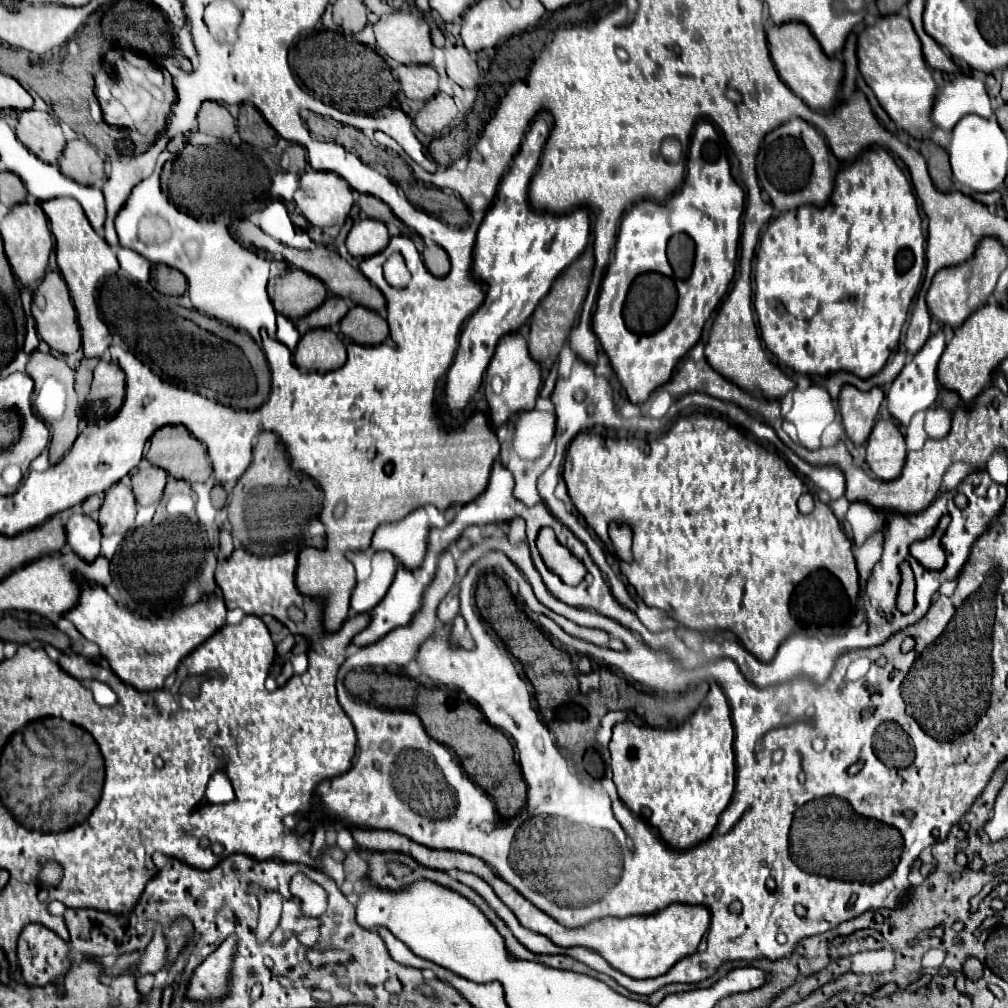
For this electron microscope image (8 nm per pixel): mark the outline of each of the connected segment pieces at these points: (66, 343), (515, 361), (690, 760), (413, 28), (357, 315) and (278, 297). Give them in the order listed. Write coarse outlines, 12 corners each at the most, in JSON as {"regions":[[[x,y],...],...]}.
{"regions":[[[47,271],[33,293],[39,337],[63,355],[81,347],[69,289]],[[505,335],[484,382],[489,425],[535,409],[539,363]],[[719,685],[675,731],[615,725],[619,799],[685,851],[731,801]],[[391,13],[375,25],[379,49],[403,65],[429,65],[423,17]],[[353,307],[341,333],[353,343],[379,345],[389,337],[387,321]],[[299,269],[269,279],[277,313],[293,321],[327,299],[323,281]]]}

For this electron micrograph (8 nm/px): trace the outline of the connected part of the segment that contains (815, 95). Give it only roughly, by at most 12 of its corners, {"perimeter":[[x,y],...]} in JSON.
{"perimeter":[[805,25],[767,31],[781,81],[811,109],[831,109],[843,63]]}

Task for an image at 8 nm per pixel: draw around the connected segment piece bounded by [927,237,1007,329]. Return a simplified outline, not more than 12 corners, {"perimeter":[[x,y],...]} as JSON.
{"perimeter":[[997,239],[941,269],[929,287],[933,319],[953,329],[987,303],[1007,267]]}

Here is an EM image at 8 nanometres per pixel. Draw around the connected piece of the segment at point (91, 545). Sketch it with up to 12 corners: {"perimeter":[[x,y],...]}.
{"perimeter":[[83,513],[65,525],[71,549],[95,561],[101,549],[99,525]]}

